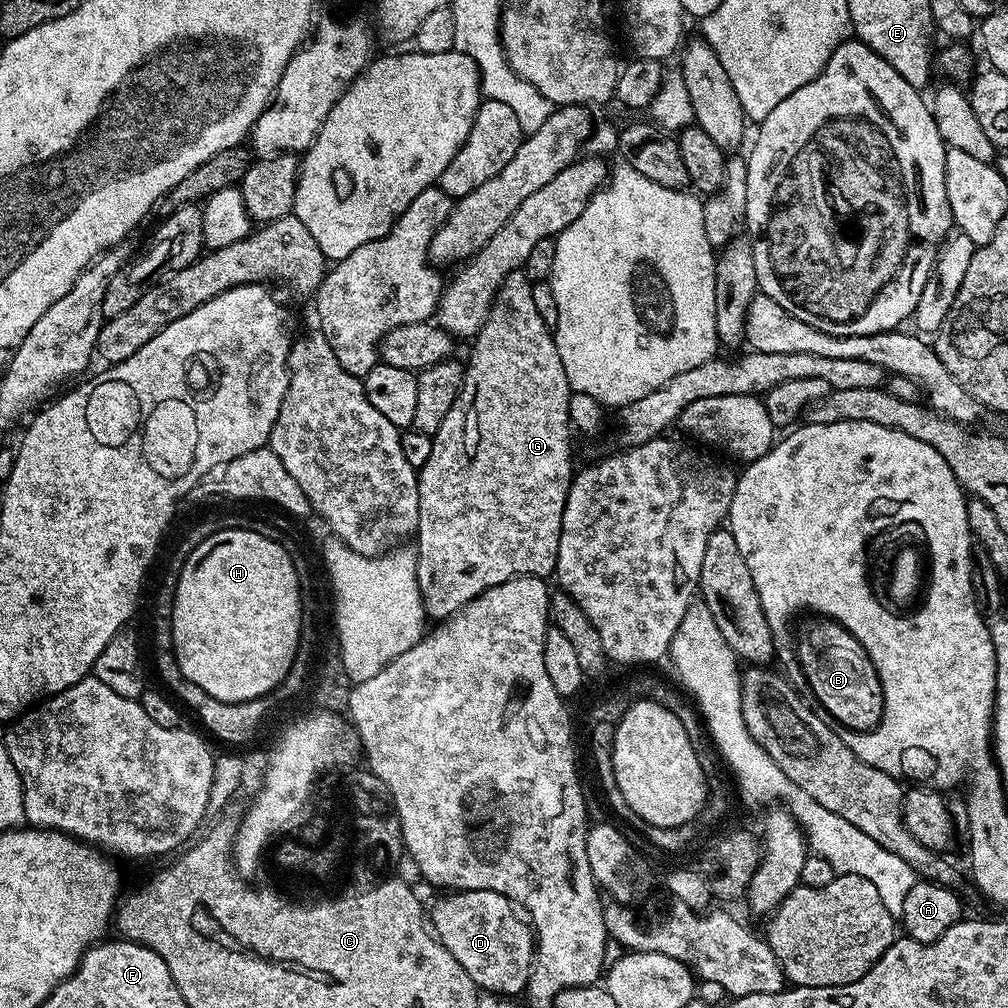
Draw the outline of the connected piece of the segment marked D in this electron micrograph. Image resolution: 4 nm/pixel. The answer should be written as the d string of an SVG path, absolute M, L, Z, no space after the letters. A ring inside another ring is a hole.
M456 890L445 896L433 912L431 909L430 920L446 950L458 958L477 989L497 992L500 998L519 997L519 992L521 995L527 989L534 967L534 932L529 921L518 914L511 900L494 890Z

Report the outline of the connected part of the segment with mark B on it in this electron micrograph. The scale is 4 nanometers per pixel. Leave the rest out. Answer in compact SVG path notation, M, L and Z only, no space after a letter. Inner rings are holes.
M824 618L819 622L821 624L814 625L808 632L812 660L804 664L804 676L816 695L815 703L840 728L849 728L851 732L871 732L884 713L884 691L878 670L854 634L847 632L835 620Z

